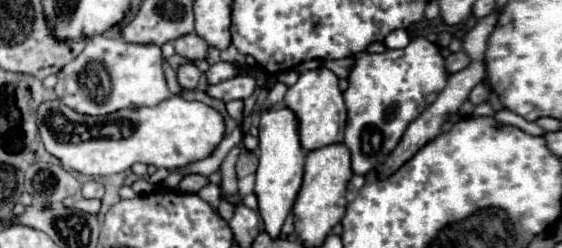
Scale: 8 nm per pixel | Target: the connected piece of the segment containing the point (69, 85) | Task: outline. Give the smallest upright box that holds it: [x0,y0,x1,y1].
[56,35,172,115]

